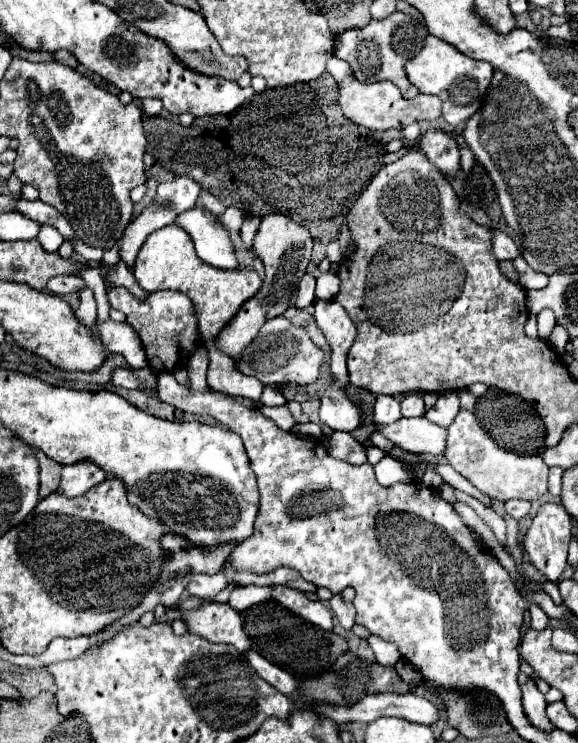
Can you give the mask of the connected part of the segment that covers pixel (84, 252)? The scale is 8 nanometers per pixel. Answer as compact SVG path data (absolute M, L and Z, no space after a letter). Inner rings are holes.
M72 238L70 244L74 246L74 252L78 252L86 262L102 262L102 254L104 254L102 250L90 248L90 246L86 246L82 240L78 240L78 238Z

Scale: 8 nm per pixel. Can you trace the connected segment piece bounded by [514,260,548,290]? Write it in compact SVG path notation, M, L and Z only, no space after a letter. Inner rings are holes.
M514 260L514 266L520 274L520 284L526 290L540 290L540 288L544 288L544 284L548 284L548 276L532 270L524 260Z

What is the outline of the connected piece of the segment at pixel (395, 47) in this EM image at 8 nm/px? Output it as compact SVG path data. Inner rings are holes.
M392 12L382 20L370 18L370 22L364 28L342 32L340 38L336 38L334 54L350 64L358 80L364 80L364 82L392 80L402 90L404 98L414 98L418 94L418 88L408 80L404 72L404 64L420 50L420 44L424 44L426 36L428 36L428 30L418 20L402 12Z

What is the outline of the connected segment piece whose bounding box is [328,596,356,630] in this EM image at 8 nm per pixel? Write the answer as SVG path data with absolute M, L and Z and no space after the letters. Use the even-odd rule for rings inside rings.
M332 596L332 600L330 600L328 604L330 604L332 612L336 614L336 618L342 622L342 626L344 626L346 630L352 630L352 626L356 624L356 622L354 622L354 618L356 618L354 606L348 604L348 602L344 602L342 596Z

